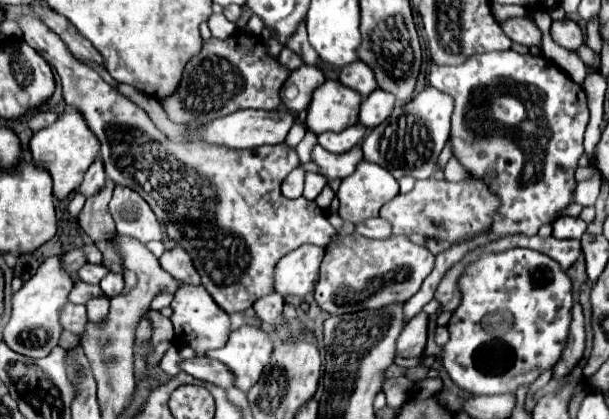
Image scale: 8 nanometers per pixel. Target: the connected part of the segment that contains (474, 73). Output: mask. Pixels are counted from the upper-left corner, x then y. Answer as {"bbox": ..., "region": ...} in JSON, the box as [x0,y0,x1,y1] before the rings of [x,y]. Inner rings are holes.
{"bbox":[403,51,589,323],"region":[[[501,51],[501,53],[479,53],[471,55],[461,65],[431,65],[429,83],[439,91],[447,93],[455,101],[455,111],[451,117],[451,151],[453,157],[465,167],[465,171],[483,181],[489,191],[499,195],[501,205],[493,215],[492,231],[487,235],[475,237],[469,243],[453,244],[447,251],[435,257],[435,267],[423,281],[421,289],[403,305],[403,321],[407,323],[413,319],[425,303],[433,299],[437,283],[443,279],[445,271],[457,263],[465,251],[487,243],[497,241],[505,235],[535,235],[541,225],[551,223],[557,219],[557,213],[565,209],[573,201],[575,189],[575,169],[579,167],[577,161],[583,155],[583,133],[589,123],[589,109],[587,109],[587,95],[581,85],[577,85],[563,69],[559,69],[553,61],[545,57],[535,57],[531,53],[521,55],[515,51]]]}

